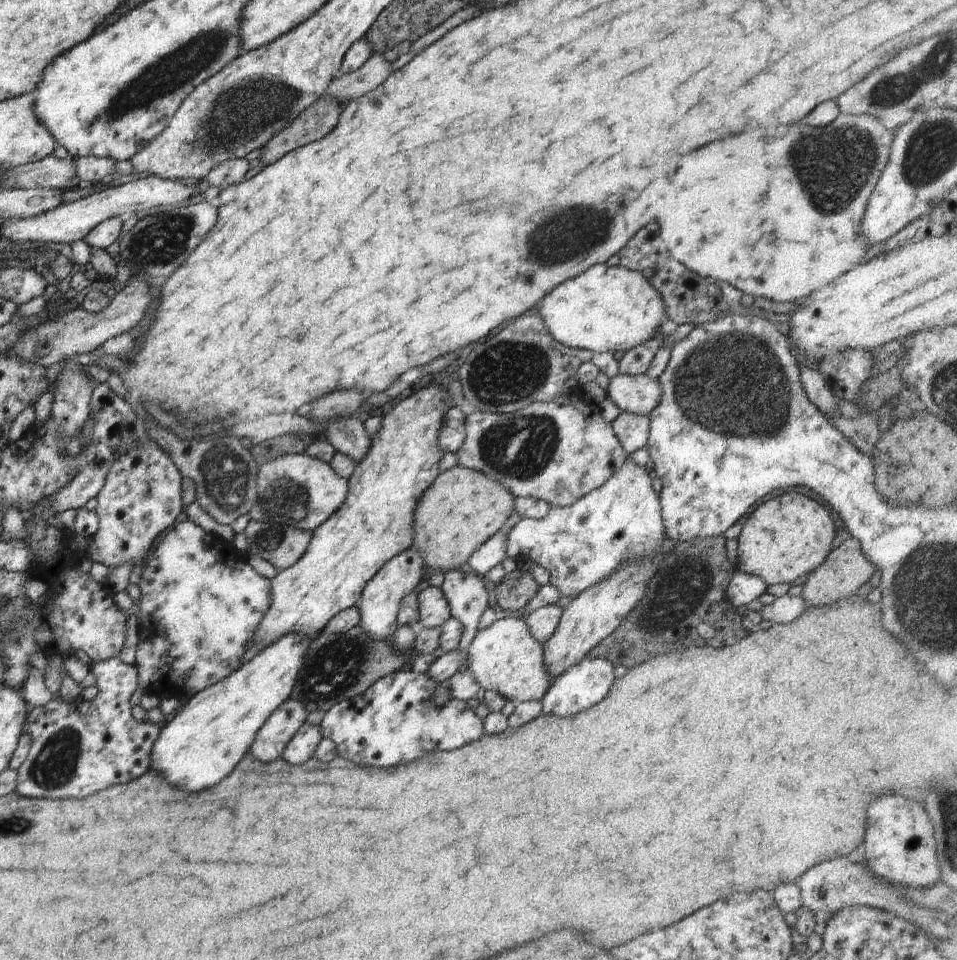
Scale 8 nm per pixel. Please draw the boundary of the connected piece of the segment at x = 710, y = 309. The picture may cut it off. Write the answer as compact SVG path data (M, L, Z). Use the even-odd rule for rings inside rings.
M656 222L636 232L636 236L633 236L630 242L627 242L626 246L618 252L618 258L620 258L620 267L642 273L649 284L661 294L665 302L666 315L676 324L698 326L728 316L729 310L724 309L725 294L709 278L688 270L681 262L671 257Z

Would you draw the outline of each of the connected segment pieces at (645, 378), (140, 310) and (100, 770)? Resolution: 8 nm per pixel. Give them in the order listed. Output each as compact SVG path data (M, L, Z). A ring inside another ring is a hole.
M616 375L609 380L607 396L624 413L649 415L658 406L662 387L658 379L648 375Z
M133 277L130 282L118 287L111 294L108 306L105 306L100 312L90 313L84 309L76 309L63 313L57 319L41 322L36 328L19 338L18 342L4 353L12 353L32 364L48 368L74 354L92 352L108 339L128 332L137 326L142 316L146 314L152 300L150 287L146 281Z
M118 657L89 664L89 672L96 677L97 695L87 701L80 696L72 702L54 696L46 705L34 707L27 714L26 730L31 736L31 747L26 760L17 770L15 792L26 798L70 799L84 798L109 786L123 785L150 770L151 748L162 725L150 720L138 722L132 717L130 696L138 688L135 665L120 661Z

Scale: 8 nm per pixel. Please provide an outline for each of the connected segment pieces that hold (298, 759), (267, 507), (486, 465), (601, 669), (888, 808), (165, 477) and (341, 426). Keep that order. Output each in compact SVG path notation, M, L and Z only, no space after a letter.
M304 723L286 745L282 758L294 766L304 764L308 758L313 758L322 737L318 726Z
M288 453L276 458L266 458L266 462L257 466L257 499L249 510L252 521L263 523L275 523L278 525L288 525L295 529L312 532L317 529L325 520L330 518L344 502L348 494L347 478L338 476L329 463L324 463L309 454Z
M459 390L449 392L449 408L461 408L466 415L465 439L458 449L459 465L480 471L502 483L515 497L546 501L551 508L569 507L573 502L602 486L628 458L611 423L602 418L599 405L582 398L578 390L555 398L552 402L533 402L513 413L483 413L472 409Z
M584 657L578 664L552 680L550 688L541 700L543 714L568 718L580 711L588 710L591 706L596 706L610 692L615 681L614 668L609 660Z
M898 795L876 798L867 810L865 864L888 883L913 889L933 887L941 880L941 870L930 815L931 810L922 803Z
M142 439L126 446L126 453L121 454L109 468L102 488L97 494L95 512L99 518L99 527L90 537L86 557L93 563L118 566L123 562L130 562L133 567L137 560L145 559L156 536L160 536L166 528L170 528L176 522L176 518L182 514L184 504L181 479L178 467L172 462L169 454L164 452L155 441Z
M357 415L334 418L324 428L327 441L338 453L351 456L356 462L365 457L371 445L371 438Z

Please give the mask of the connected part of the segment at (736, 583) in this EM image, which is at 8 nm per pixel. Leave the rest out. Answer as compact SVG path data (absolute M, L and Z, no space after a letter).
M736 571L727 586L727 599L735 608L746 606L756 598L765 598L767 586L760 577Z

